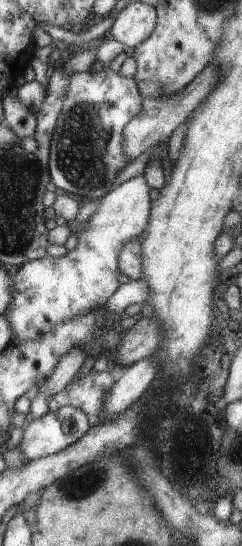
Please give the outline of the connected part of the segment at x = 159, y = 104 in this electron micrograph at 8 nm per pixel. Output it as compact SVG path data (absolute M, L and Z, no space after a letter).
M210 61L198 74L192 79L186 87L174 93L172 96L164 99L154 99L152 97L142 97L142 108L136 116L132 117L122 129L123 136L123 153L130 160L134 160L136 156L142 154L144 150L148 150L150 146L159 143L160 140L166 140L172 130L206 98L208 90L218 82L218 74L216 74L216 65Z

